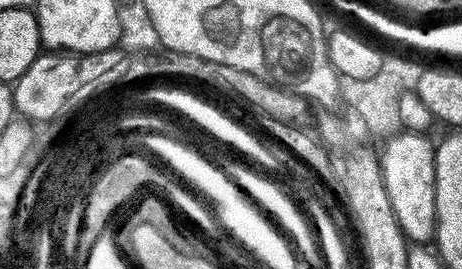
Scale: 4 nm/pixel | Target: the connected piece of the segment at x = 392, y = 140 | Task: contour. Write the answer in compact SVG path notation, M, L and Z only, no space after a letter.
M399 130L385 141L380 155L380 167L384 190L388 190L388 202L392 206L392 214L400 226L400 230L406 235L407 241L414 246L426 246L435 239L438 230L436 218L436 151L435 141L430 141L429 135L420 132L408 132Z

